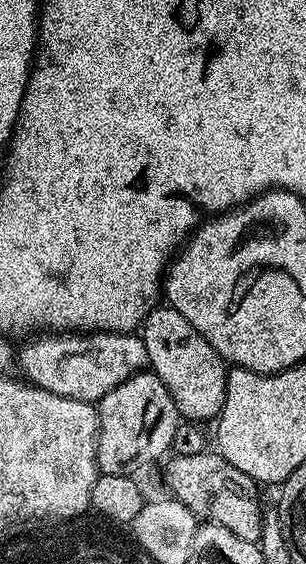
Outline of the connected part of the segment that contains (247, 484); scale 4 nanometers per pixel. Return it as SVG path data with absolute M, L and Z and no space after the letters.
M219 452L208 453L169 457L167 459L168 467L164 470L164 482L168 485L167 493L177 502L186 504L186 508L190 508L190 512L196 515L197 519L211 519L211 521L222 524L222 528L230 528L230 532L234 532L234 536L242 536L242 540L259 543L262 501L260 502L260 494L256 491L259 490L258 484L253 478L246 476L246 472L238 472L238 468L234 468L234 464L227 462Z

